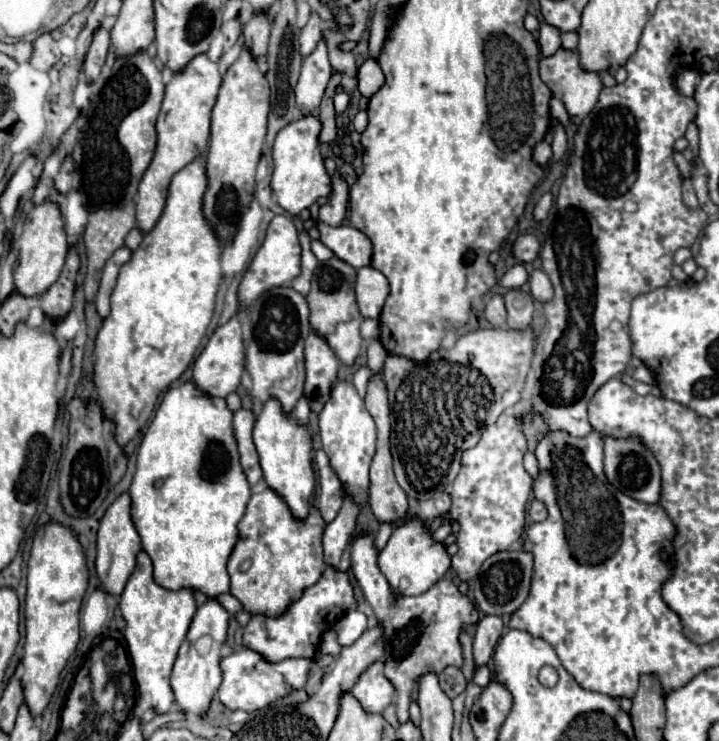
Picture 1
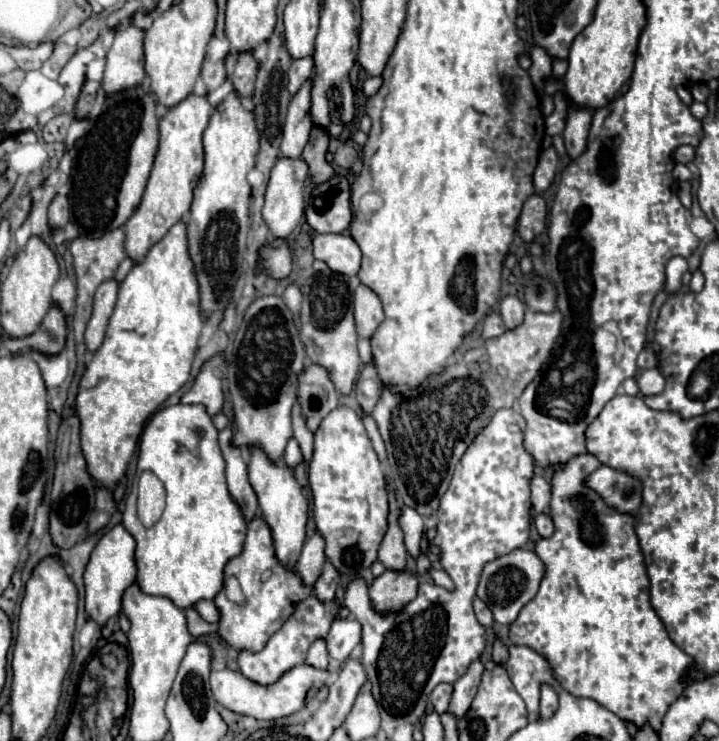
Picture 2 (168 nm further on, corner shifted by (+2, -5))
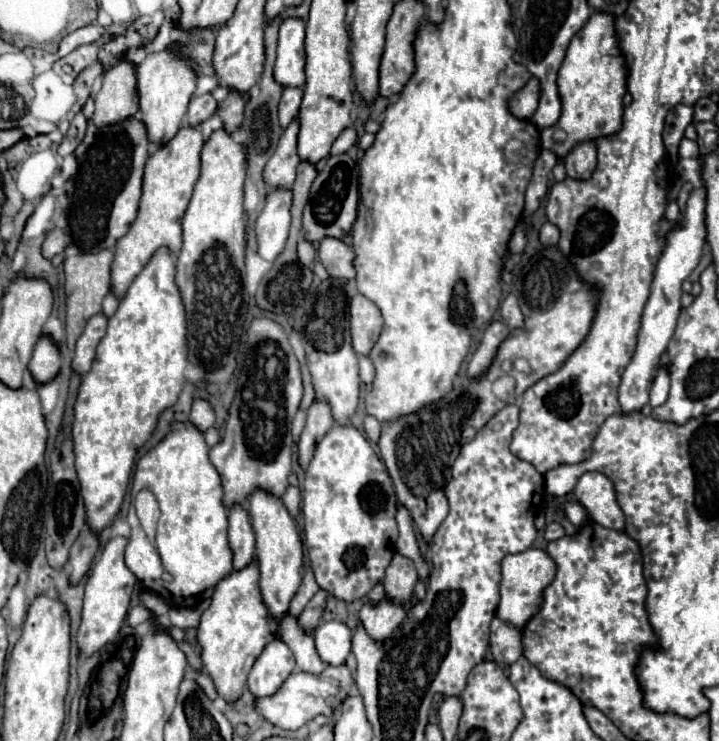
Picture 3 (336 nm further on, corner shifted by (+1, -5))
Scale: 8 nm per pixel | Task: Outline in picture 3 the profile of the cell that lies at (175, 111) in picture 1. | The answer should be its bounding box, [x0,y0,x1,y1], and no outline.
[111,126,203,298]

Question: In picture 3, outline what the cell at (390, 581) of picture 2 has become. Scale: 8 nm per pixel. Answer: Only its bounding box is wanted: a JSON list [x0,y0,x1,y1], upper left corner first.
[359,598,407,642]

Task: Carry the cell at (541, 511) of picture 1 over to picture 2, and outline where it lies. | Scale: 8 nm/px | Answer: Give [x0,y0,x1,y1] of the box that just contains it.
[534,514,554,538]

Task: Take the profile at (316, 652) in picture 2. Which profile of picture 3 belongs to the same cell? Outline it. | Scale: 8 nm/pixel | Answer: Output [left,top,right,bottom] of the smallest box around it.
[279,614,327,674]

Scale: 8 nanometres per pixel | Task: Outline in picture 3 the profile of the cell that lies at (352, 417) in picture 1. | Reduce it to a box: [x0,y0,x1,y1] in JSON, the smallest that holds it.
[301,422,397,602]

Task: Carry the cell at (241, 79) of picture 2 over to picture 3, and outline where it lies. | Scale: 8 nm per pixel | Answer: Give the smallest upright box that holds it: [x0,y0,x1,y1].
[219,90,245,132]

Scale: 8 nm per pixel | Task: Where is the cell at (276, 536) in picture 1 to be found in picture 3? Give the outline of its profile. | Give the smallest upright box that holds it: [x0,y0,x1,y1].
[197,562,279,702]

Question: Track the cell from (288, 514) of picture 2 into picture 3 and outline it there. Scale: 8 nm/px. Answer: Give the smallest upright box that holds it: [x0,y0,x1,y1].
[249,490,303,616]

